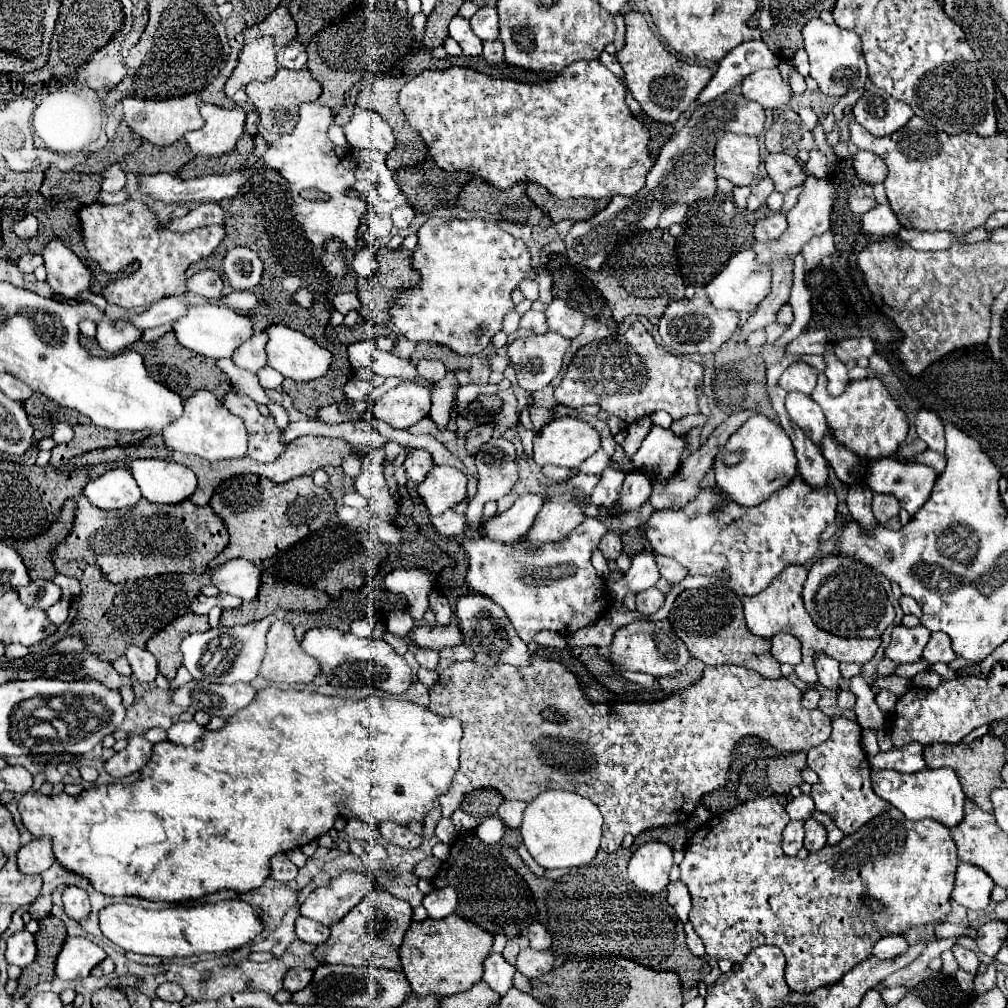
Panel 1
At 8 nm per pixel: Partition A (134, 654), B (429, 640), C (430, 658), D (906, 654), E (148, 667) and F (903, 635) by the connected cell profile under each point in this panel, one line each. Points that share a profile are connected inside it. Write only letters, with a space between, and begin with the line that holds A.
A E
B
C
D F

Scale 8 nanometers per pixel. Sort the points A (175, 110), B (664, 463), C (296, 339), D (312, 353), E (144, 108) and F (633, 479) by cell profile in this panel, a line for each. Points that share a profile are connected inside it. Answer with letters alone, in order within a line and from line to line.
A E
B
C D
F

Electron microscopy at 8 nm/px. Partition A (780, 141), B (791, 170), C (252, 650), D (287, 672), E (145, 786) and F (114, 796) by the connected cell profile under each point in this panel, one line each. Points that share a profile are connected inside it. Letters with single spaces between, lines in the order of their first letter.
A
B
C
D
E F

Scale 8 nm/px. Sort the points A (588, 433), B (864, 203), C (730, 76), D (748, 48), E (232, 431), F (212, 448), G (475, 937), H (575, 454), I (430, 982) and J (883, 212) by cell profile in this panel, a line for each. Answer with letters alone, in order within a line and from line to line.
A H
B
C D
E F
G I
J

